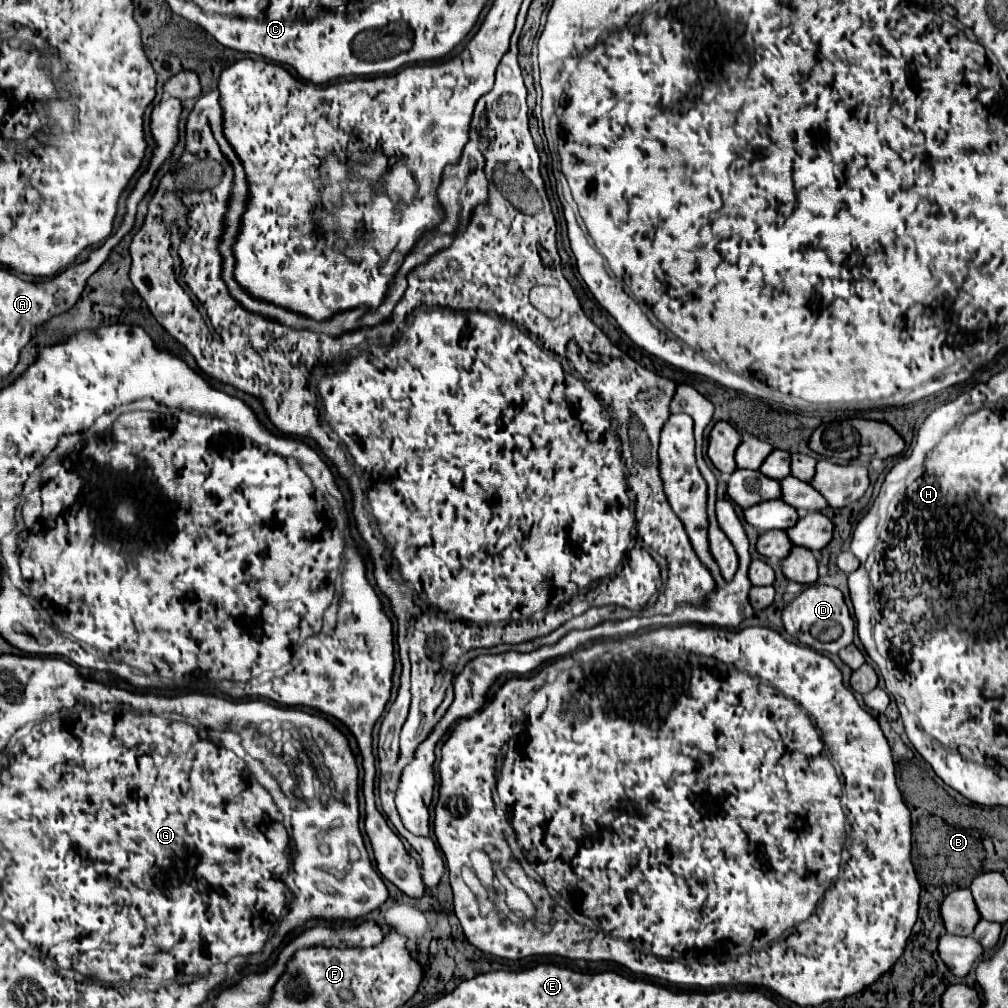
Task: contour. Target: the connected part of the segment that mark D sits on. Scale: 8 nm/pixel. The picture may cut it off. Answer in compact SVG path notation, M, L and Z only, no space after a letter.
M813 584L805 588L791 604L787 604L783 608L783 624L785 630L801 644L807 644L819 652L829 652L829 654L837 654L839 650L849 646L855 634L855 622L849 614L841 590L825 584Z

